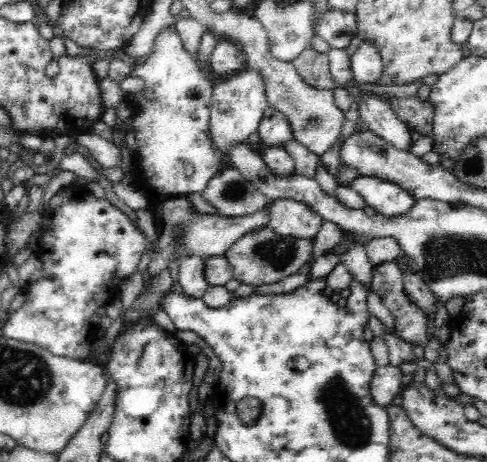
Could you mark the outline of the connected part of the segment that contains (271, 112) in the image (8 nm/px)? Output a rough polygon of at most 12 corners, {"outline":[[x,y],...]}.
{"outline":[[267,106],[257,131],[259,150],[293,138],[284,115]]}

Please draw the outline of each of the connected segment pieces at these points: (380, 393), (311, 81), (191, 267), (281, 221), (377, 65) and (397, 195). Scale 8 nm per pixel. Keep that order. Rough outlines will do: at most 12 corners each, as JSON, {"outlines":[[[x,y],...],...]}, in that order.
{"outlines":[[[377,366],[370,384],[374,403],[386,408],[403,388],[400,367]],[[309,46],[291,61],[306,84],[338,87],[327,54]],[[208,256],[180,260],[178,284],[183,294],[201,299]],[[274,199],[269,226],[315,239],[324,221],[296,199]],[[371,40],[350,58],[356,82],[376,84],[383,60]],[[376,176],[356,177],[350,187],[387,217],[415,201],[400,186]]]}

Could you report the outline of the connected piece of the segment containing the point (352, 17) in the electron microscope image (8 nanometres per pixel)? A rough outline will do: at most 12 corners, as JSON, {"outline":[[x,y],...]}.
{"outline":[[330,9],[316,34],[330,49],[346,49],[356,34],[355,12]]}

